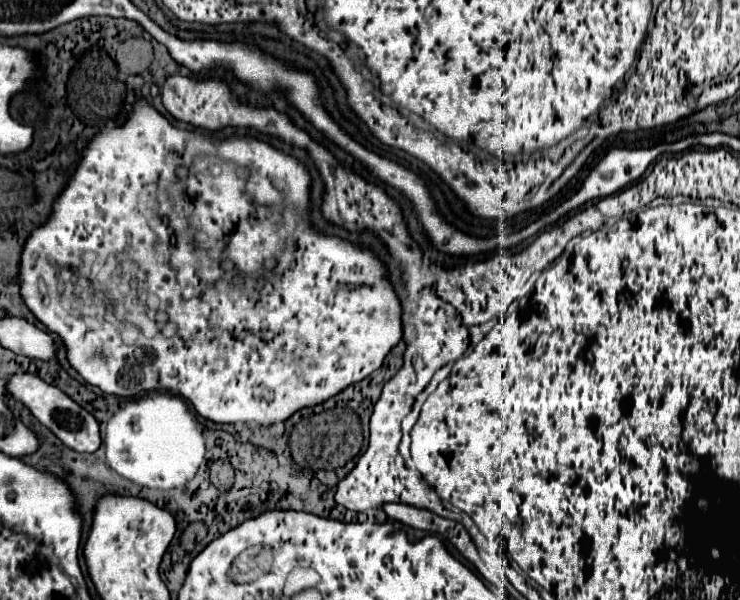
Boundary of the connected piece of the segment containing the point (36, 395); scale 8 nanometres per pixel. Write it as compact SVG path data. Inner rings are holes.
M15 373L7 381L7 393L13 399L21 401L33 413L33 417L41 425L45 425L57 439L61 439L69 449L79 451L79 453L93 453L99 449L101 435L99 435L99 425L97 425L95 417L91 413L87 413L81 405L77 405L71 397L67 397L55 385L45 383L43 379L39 379L33 373Z

